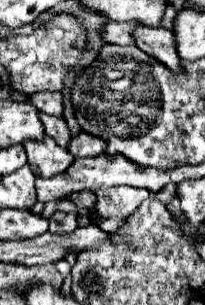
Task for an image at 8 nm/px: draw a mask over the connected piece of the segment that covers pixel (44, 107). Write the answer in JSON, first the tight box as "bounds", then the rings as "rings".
{"bounds":[32,93,64,119],"rings":[[[38,93],[38,95],[32,95],[32,105],[46,113],[46,115],[54,115],[54,117],[62,117],[64,119],[64,101],[62,101],[62,93]]]}

